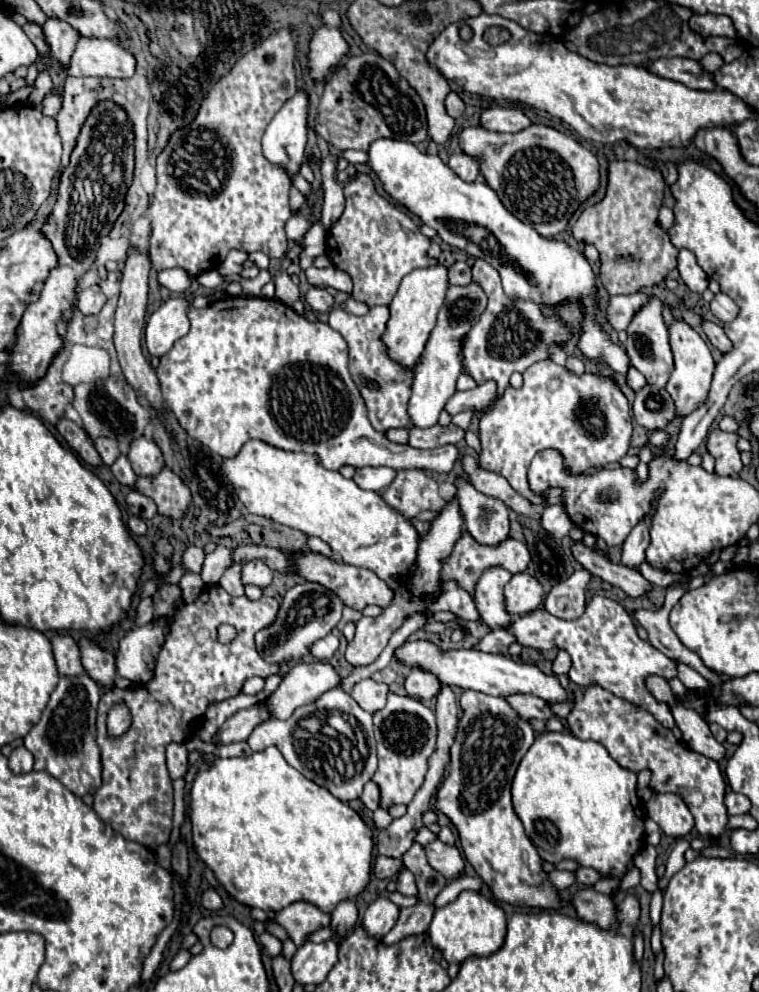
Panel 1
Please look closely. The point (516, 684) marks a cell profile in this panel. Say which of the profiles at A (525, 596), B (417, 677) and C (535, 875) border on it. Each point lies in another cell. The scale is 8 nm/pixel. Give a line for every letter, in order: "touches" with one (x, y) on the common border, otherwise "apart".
A: apart
B: touches (429, 672)
C: touches (485, 693)

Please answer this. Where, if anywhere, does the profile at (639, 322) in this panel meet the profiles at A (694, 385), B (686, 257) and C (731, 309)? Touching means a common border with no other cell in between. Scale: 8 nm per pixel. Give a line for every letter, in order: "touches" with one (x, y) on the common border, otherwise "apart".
A: touches (672, 356)
B: apart
C: apart

